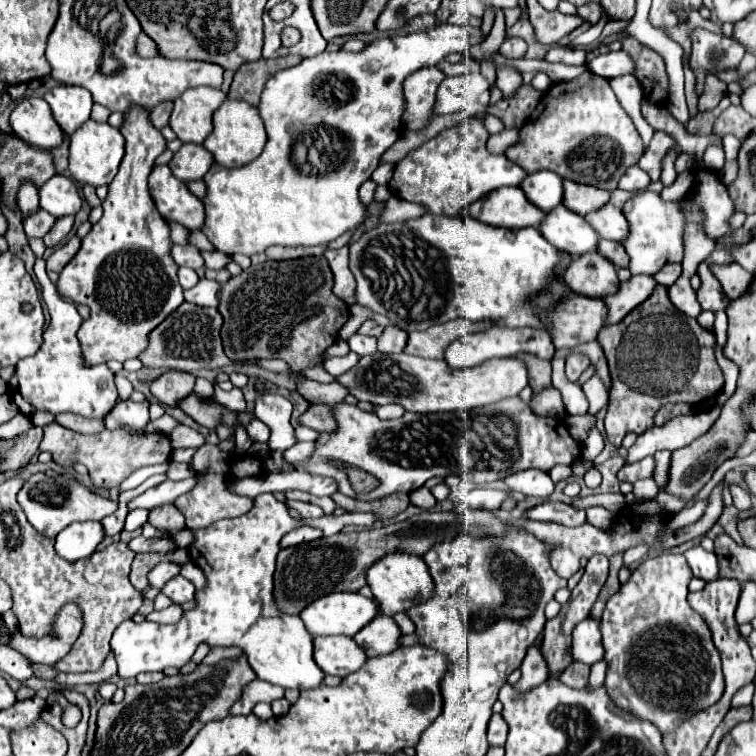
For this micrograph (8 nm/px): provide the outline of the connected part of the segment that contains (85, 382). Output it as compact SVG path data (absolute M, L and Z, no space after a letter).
M37 259L35 263L35 275L41 285L41 295L43 301L49 309L51 321L45 331L45 341L41 349L29 357L21 359L17 363L17 373L15 373L15 383L17 389L11 391L19 411L27 417L31 417L35 411L49 411L49 413L63 413L71 411L87 419L101 419L105 413L113 409L113 405L119 401L119 393L113 381L113 371L105 365L95 365L87 367L83 363L83 353L81 353L81 343L77 341L77 329L81 327L83 317L77 311L77 305L71 301L65 301L57 295L55 285L45 273L45 259Z

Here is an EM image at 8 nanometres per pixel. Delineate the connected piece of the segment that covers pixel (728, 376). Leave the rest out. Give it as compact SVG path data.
M717 343L715 345L715 357L725 378L725 385L721 393L716 397L716 404L722 407L736 390L739 368L724 356L722 348Z

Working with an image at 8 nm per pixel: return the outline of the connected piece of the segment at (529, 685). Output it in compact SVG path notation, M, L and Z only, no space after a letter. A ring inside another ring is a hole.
M531 645L527 651L527 657L521 663L521 679L513 685L517 693L527 693L527 689L533 689L549 679L549 671L545 667L545 659L541 655L539 645Z

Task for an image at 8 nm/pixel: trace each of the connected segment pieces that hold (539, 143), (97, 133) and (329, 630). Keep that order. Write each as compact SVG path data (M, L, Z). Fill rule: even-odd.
M585 71L573 81L553 83L541 97L529 121L519 129L519 141L505 155L527 173L543 169L559 173L563 179L593 185L599 189L617 189L619 177L643 155L641 137L631 117L621 107L605 77Z
M89 119L69 139L71 139L69 171L71 171L73 179L79 181L81 185L93 185L93 187L109 185L111 179L117 175L119 163L125 153L125 141L123 141L121 131L111 127L109 123L97 123L97 121Z
M331 593L313 601L301 611L301 619L313 637L353 637L377 615L377 603L373 599L363 597L361 593Z

